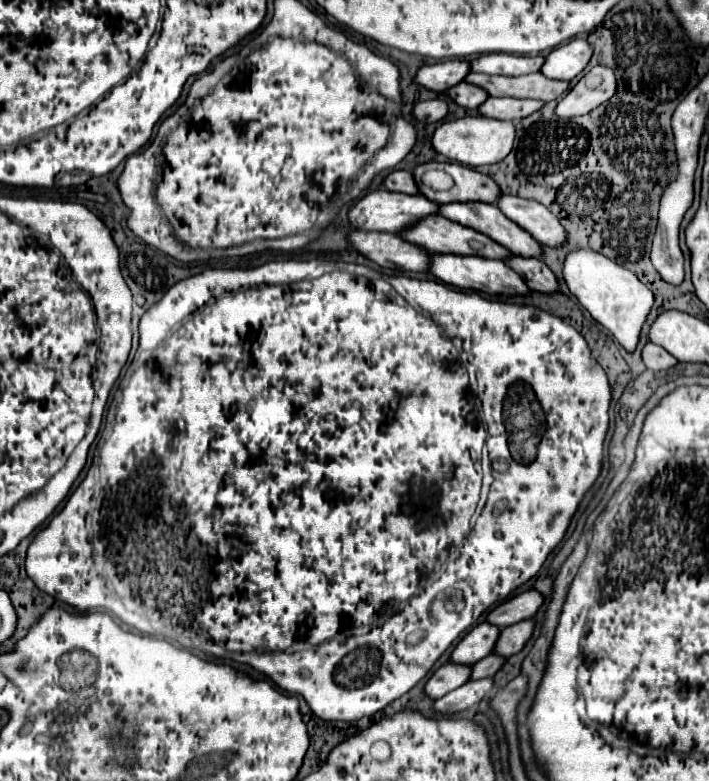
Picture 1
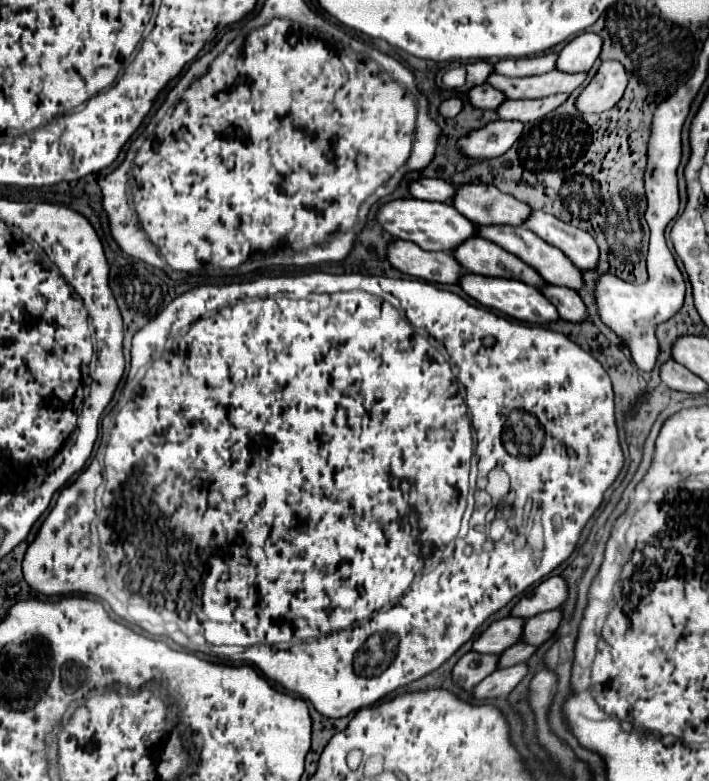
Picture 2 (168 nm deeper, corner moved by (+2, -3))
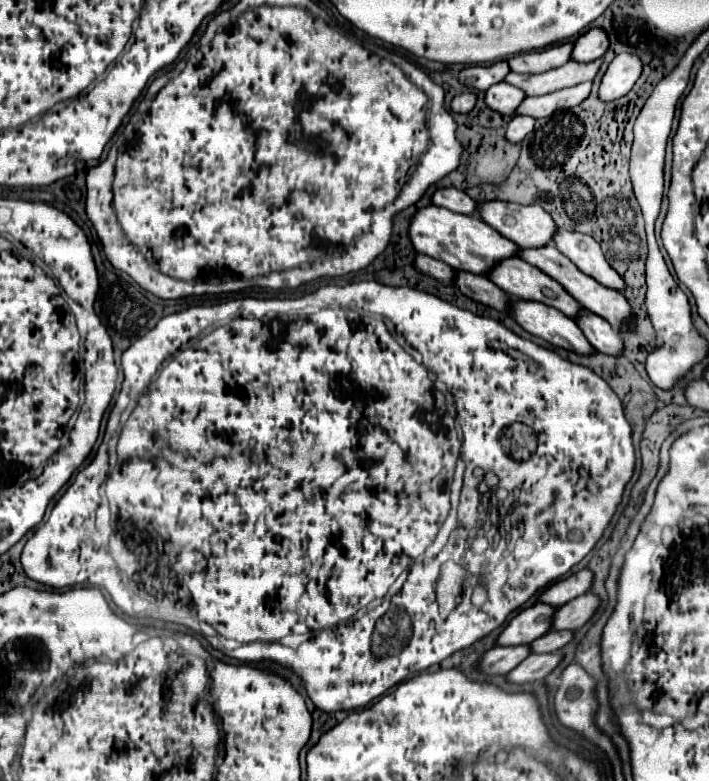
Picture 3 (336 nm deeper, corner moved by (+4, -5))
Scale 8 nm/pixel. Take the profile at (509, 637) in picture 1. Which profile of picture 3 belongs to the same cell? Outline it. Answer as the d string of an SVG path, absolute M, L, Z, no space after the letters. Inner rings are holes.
M591 592L559 606L551 618L551 630L577 630L581 628L599 606L599 598Z

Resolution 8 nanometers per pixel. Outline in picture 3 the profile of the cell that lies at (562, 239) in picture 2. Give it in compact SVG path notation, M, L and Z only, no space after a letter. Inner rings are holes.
M557 228L551 242L583 274L595 278L599 284L603 284L607 288L621 290L621 278L617 278L617 272L607 264L603 252L601 252L601 246L591 236Z

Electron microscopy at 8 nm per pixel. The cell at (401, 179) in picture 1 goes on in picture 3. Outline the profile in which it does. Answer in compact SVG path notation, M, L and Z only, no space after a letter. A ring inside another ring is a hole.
M457 188L435 190L435 194L431 196L431 202L435 206L443 206L443 208L449 208L451 212L459 212L459 214L475 214L475 210L477 210L477 202L471 200L463 190L457 190Z

